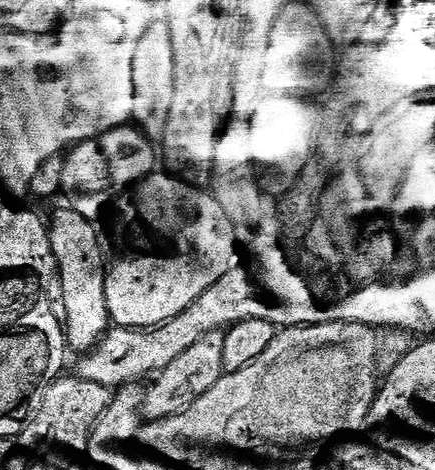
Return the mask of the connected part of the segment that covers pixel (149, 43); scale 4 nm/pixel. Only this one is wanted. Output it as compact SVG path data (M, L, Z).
M164 22L150 23L143 38L139 38L139 46L135 46L135 58L131 58L131 82L133 83L132 123L140 128L150 140L160 141L167 126L172 92L175 87L171 40Z

